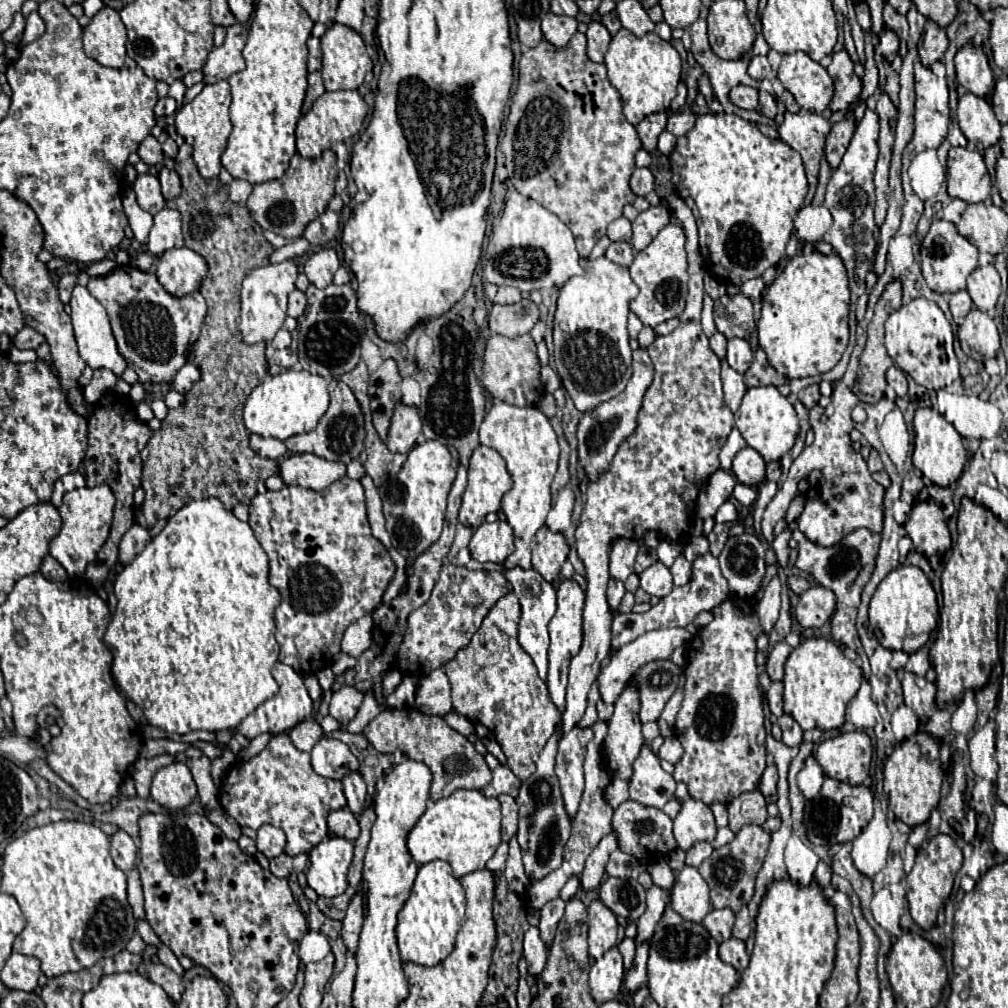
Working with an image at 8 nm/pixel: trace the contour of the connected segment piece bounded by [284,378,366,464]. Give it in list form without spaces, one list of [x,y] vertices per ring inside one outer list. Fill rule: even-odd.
[[[332,378],[330,382],[330,408],[326,410],[326,414],[320,418],[318,426],[312,432],[306,434],[296,434],[290,436],[284,444],[288,448],[290,454],[302,454],[302,452],[310,452],[316,456],[322,456],[326,460],[338,460],[344,464],[350,464],[354,458],[360,456],[360,452],[364,450],[364,438],[366,438],[366,430],[364,430],[364,414],[360,410],[358,400],[354,398],[352,390],[342,382]]]

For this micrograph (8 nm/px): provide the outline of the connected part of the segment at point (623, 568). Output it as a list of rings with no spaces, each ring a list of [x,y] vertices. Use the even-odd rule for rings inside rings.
[[[618,538],[612,544],[612,554],[610,554],[610,576],[626,580],[634,572],[634,560],[638,554],[638,542],[636,540],[626,540]]]

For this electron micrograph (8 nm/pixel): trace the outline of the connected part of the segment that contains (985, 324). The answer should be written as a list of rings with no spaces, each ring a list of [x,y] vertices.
[[[972,308],[958,326],[958,340],[962,352],[976,362],[994,358],[1000,350],[1000,336],[994,320],[976,308]]]

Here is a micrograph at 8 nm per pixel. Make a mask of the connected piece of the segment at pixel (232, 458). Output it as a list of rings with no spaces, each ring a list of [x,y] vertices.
[[[182,144],[178,150],[176,172],[182,178],[182,194],[166,206],[176,208],[182,214],[186,246],[196,250],[208,262],[208,274],[200,286],[200,294],[208,304],[208,314],[202,334],[190,352],[190,362],[196,362],[202,378],[186,394],[186,404],[168,412],[162,428],[152,434],[148,446],[142,450],[142,488],[146,500],[136,514],[136,522],[146,528],[154,526],[158,514],[170,518],[188,504],[188,498],[198,500],[204,498],[204,494],[206,498],[218,498],[228,510],[236,506],[236,496],[238,502],[248,504],[252,496],[258,494],[258,486],[264,484],[262,478],[266,480],[280,474],[274,460],[260,458],[248,446],[250,434],[242,420],[242,408],[252,388],[256,388],[268,374],[268,364],[264,358],[264,344],[244,346],[238,330],[240,282],[250,270],[266,266],[274,248],[266,242],[262,228],[256,226],[248,210],[228,198],[228,186],[218,178],[200,178],[188,144]]]

